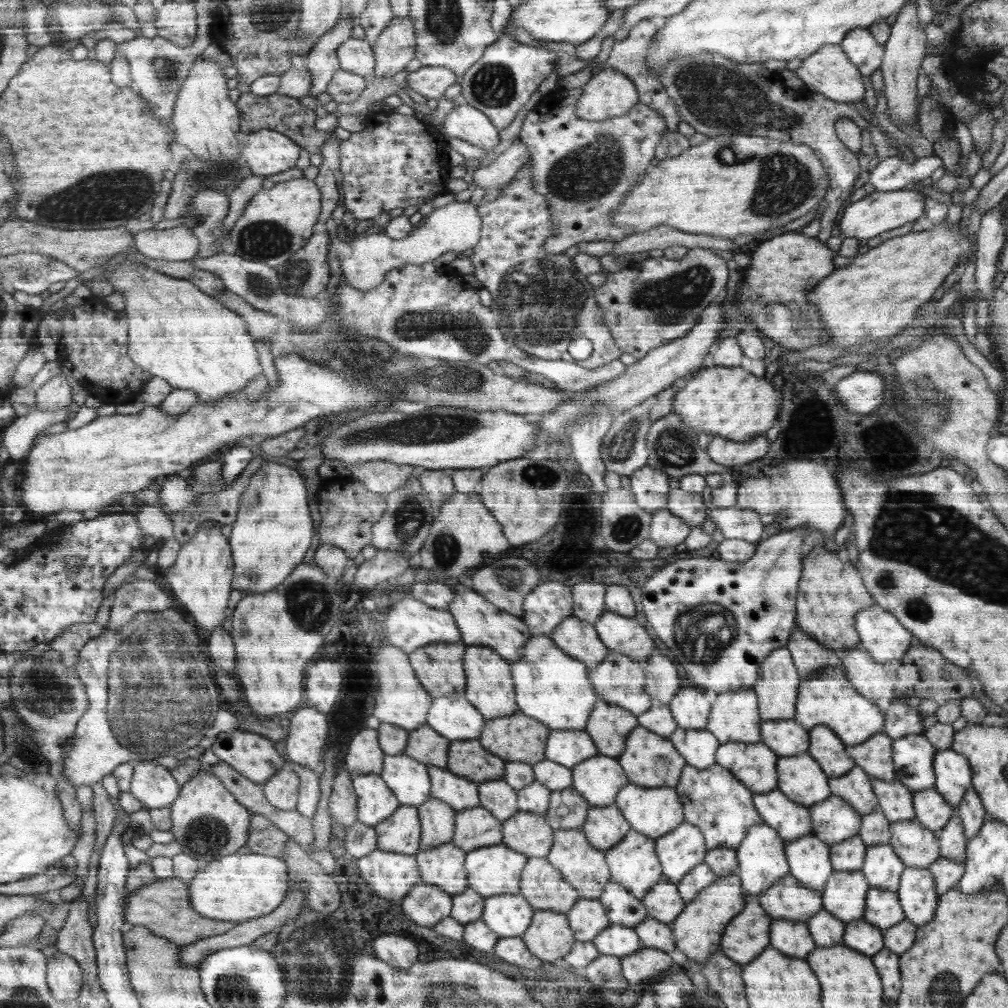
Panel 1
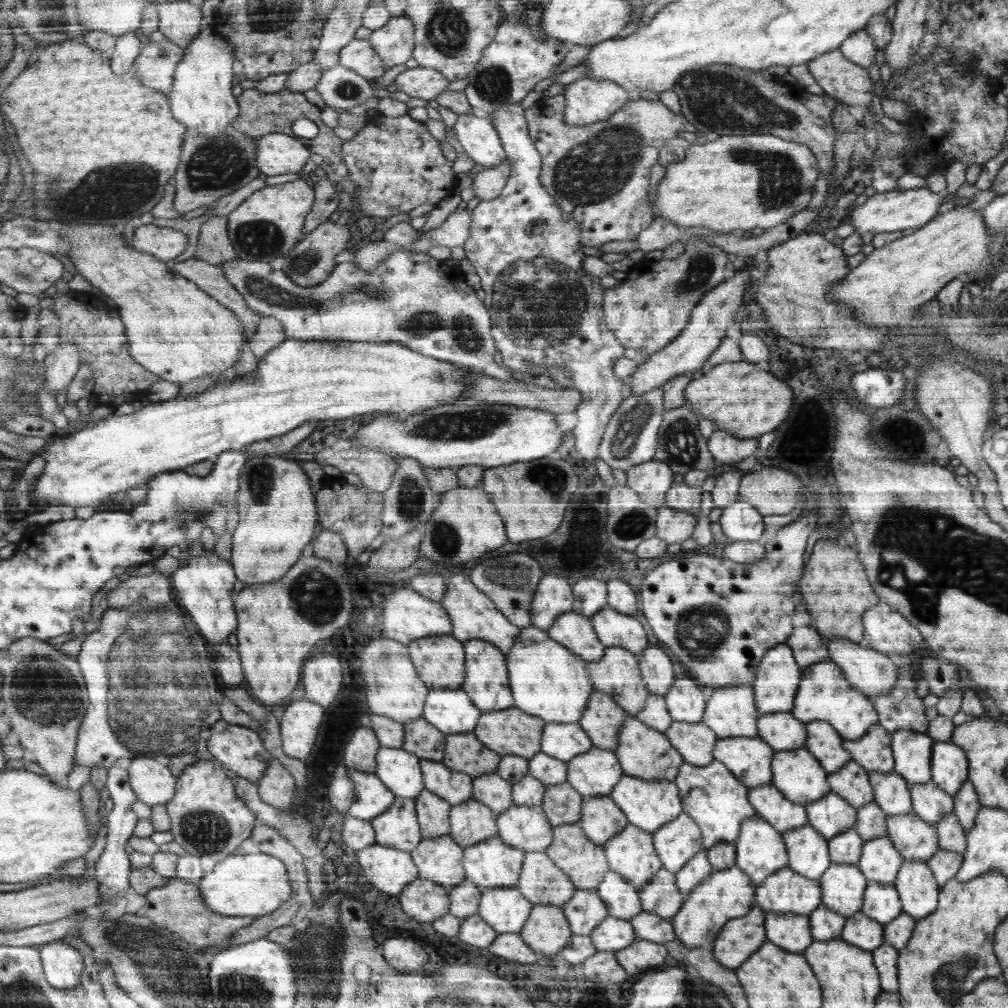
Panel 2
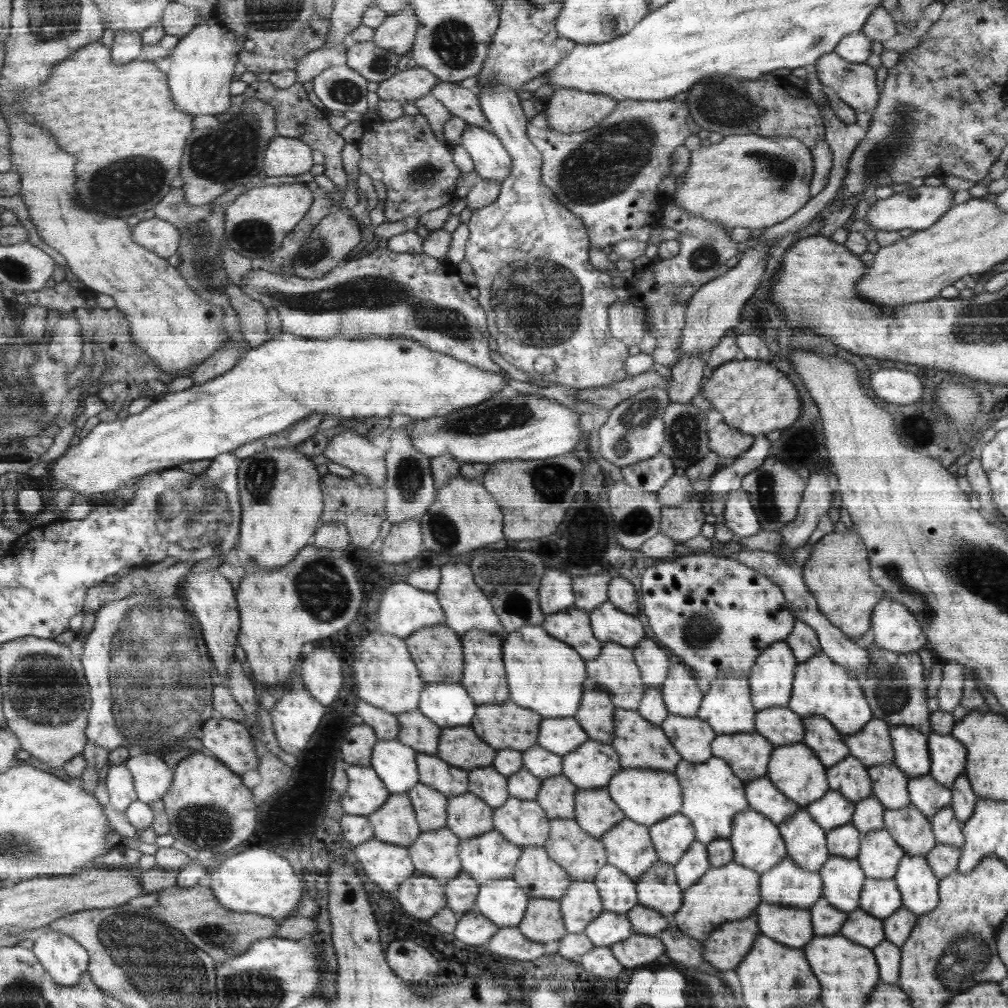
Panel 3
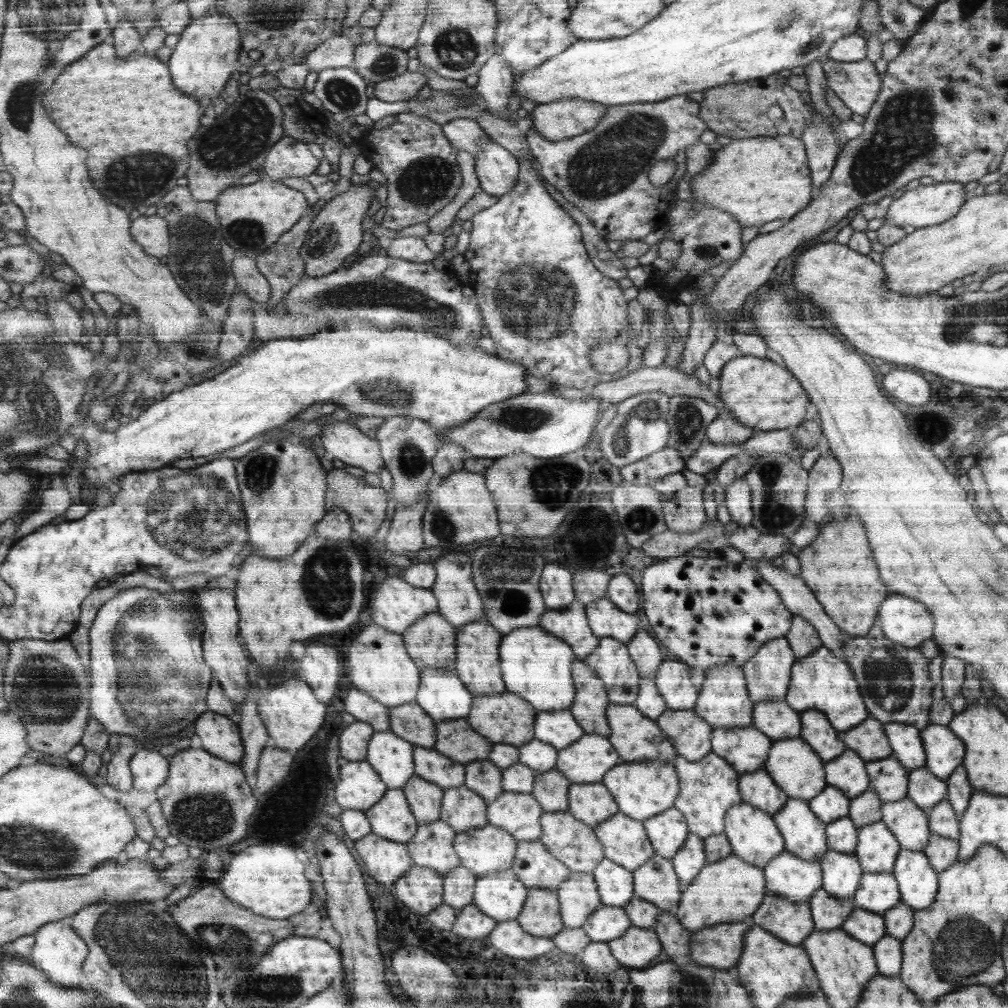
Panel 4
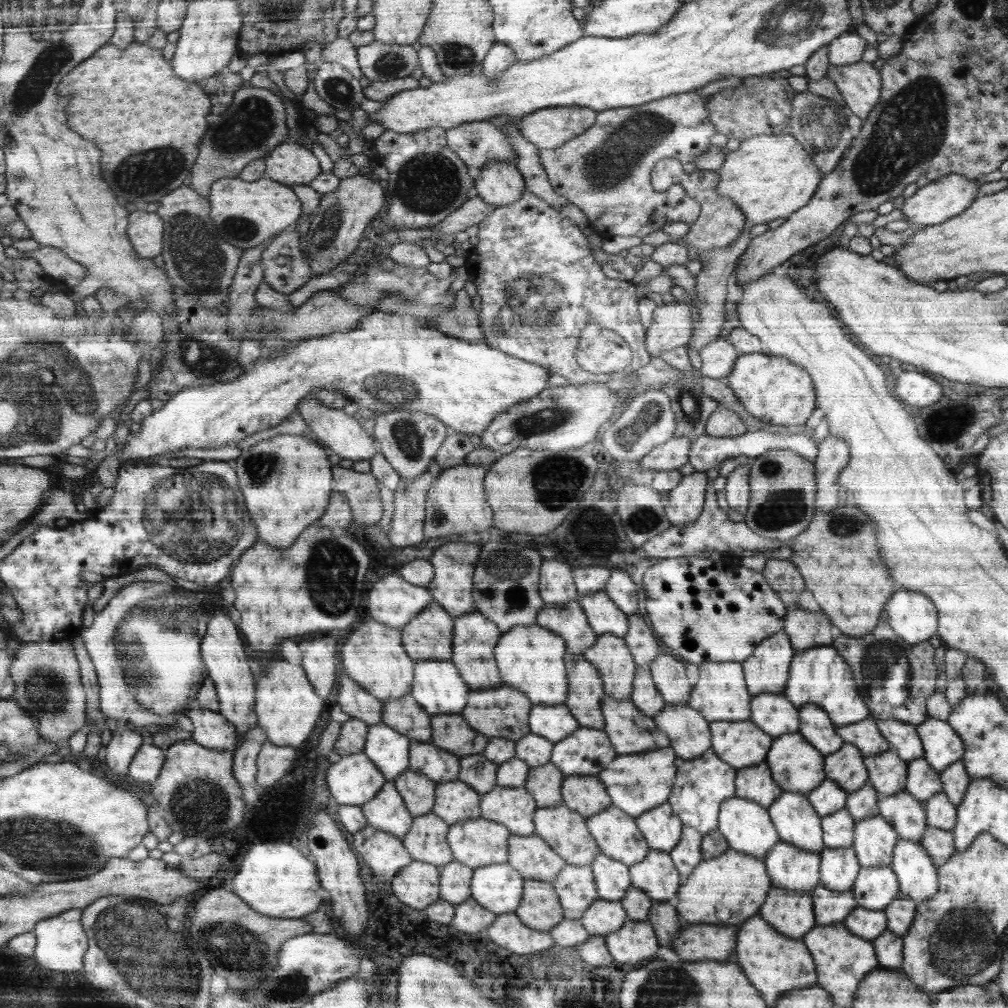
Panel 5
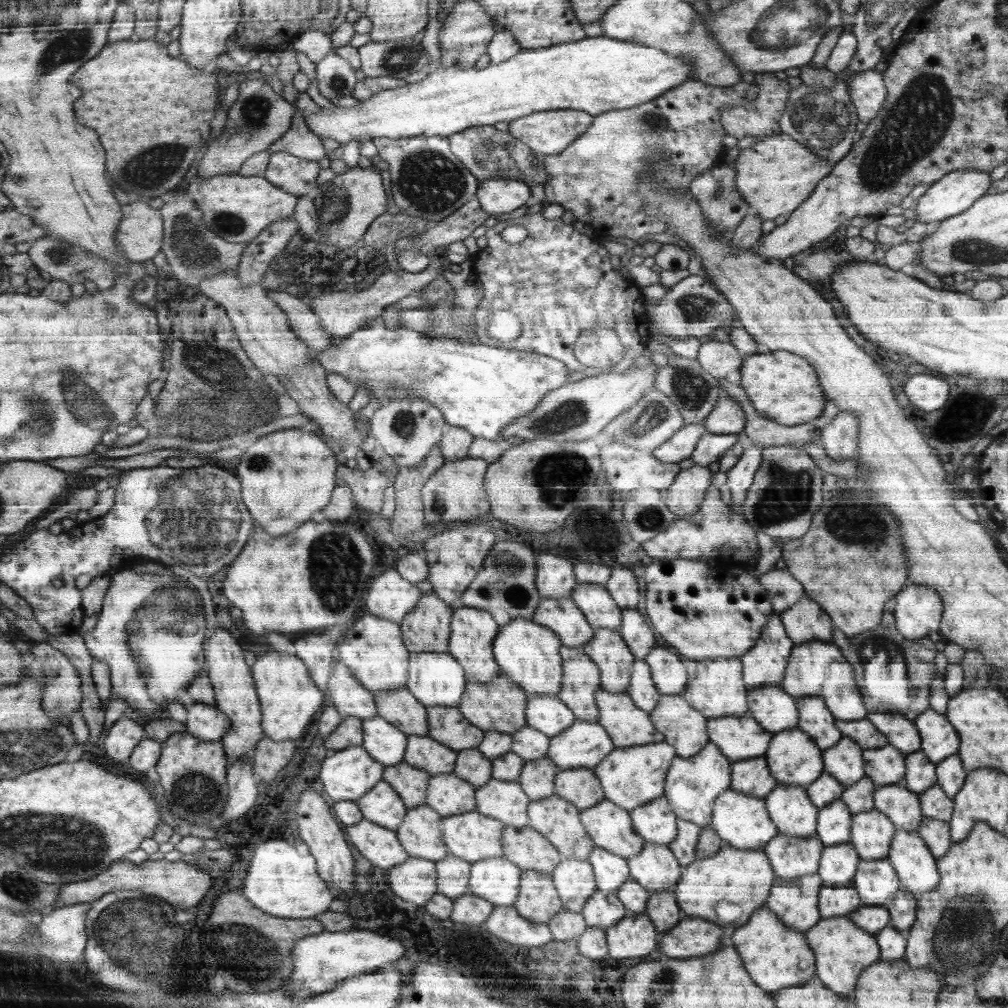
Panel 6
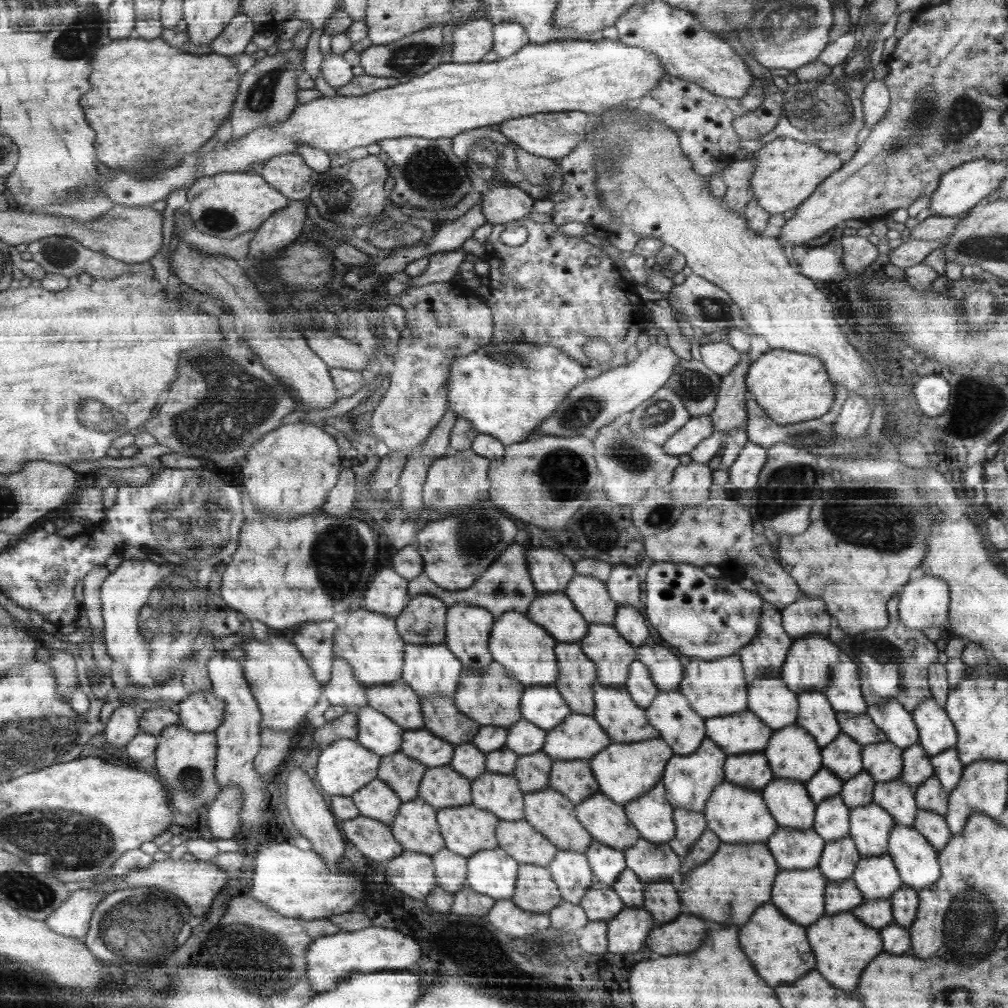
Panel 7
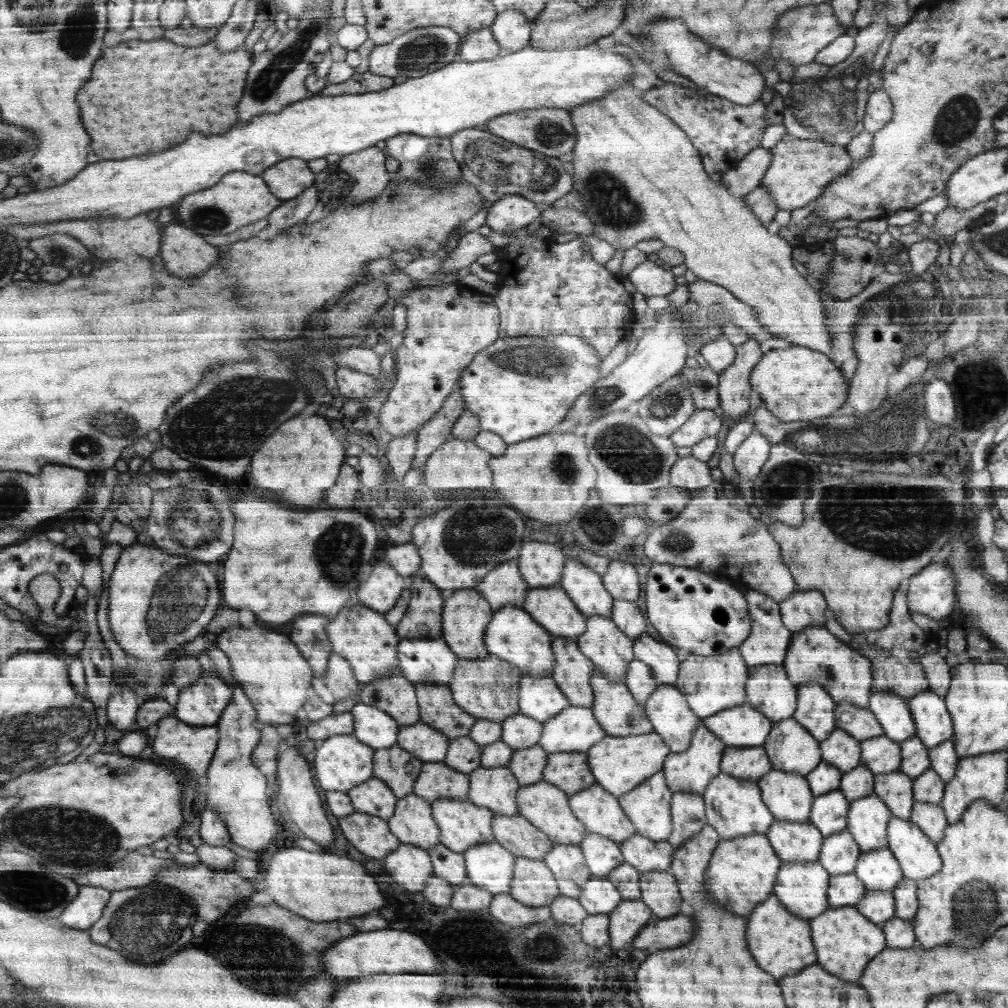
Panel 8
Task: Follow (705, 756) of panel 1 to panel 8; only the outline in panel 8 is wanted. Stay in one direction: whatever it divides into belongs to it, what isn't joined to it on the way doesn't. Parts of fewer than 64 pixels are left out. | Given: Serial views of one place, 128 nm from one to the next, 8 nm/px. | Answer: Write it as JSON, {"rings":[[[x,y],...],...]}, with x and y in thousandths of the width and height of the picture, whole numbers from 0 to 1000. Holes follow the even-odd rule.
{"rings":[[[654,680],[637,699],[650,724],[667,747],[683,745],[696,713],[682,696],[682,689],[668,680]]]}

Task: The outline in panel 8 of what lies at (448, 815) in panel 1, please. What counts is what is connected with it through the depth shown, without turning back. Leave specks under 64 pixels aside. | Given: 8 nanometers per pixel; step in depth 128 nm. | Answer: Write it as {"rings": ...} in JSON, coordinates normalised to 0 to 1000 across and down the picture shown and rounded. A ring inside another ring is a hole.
{"rings":[[[395,738],[385,743],[373,743],[371,771],[379,773],[395,793],[399,793],[410,788],[420,758],[419,753],[408,745],[401,745]]]}

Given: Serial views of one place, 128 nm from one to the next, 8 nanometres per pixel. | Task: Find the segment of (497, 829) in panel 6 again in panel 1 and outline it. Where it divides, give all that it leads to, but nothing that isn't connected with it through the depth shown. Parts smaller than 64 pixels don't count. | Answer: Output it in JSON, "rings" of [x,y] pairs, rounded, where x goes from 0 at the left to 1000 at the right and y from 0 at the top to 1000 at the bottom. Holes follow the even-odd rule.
{"rings":[[[502,838],[482,839],[463,845],[462,862],[466,881],[480,891],[515,887],[522,847]]]}

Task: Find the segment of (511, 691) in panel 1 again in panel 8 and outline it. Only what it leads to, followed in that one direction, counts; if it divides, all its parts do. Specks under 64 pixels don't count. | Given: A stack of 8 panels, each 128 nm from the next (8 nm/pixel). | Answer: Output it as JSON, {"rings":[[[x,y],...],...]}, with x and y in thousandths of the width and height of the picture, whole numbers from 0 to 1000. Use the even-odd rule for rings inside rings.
{"rings":[[[471,584],[450,585],[442,593],[442,599],[439,601],[438,633],[455,653],[478,655],[486,648],[483,645],[482,627],[489,611],[490,605],[480,593],[480,589]]]}

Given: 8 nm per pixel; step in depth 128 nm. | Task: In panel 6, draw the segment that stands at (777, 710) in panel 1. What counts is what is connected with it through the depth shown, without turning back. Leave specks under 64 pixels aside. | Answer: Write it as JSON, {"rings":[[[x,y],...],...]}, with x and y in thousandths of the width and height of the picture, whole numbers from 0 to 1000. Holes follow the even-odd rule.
{"rings":[[[772,609],[766,611],[766,617],[762,616],[762,625],[753,634],[750,645],[736,651],[738,677],[746,685],[774,680],[789,643]]]}

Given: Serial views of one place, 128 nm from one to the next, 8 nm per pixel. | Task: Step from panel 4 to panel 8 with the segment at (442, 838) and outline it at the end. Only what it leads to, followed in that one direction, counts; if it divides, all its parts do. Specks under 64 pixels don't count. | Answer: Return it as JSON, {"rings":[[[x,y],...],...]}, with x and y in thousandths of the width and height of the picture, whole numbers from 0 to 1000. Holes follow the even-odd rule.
{"rings":[[[407,788],[395,793],[392,809],[384,816],[399,837],[415,839],[424,844],[438,837],[438,824],[432,815],[431,803],[417,789]]]}

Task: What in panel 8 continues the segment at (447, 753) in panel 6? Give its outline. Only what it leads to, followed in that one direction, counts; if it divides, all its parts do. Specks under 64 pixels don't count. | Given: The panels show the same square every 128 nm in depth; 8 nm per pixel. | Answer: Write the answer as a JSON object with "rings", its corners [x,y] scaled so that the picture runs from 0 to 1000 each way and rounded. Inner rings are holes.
{"rings":[[[418,714],[412,719],[399,720],[396,724],[395,740],[401,745],[408,745],[420,757],[439,757],[446,743],[446,734],[438,725]]]}

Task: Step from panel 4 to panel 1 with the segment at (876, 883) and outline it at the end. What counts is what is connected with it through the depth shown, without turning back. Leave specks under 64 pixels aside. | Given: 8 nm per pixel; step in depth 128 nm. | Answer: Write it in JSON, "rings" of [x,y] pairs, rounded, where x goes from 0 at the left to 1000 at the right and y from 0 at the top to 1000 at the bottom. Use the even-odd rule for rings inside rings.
{"rings":[[[863,882],[859,890],[857,913],[877,923],[899,913],[889,884]]]}

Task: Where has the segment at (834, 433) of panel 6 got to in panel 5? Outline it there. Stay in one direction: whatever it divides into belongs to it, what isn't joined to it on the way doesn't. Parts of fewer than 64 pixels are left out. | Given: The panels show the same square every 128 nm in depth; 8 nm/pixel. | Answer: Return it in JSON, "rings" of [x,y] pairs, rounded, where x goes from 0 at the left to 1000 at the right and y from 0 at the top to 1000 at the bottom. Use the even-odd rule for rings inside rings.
{"rings":[[[821,431],[812,441],[812,452],[806,459],[808,470],[810,470],[810,484],[821,484],[829,480],[831,470],[841,458],[841,452],[844,452],[841,440],[835,435],[829,435]]]}

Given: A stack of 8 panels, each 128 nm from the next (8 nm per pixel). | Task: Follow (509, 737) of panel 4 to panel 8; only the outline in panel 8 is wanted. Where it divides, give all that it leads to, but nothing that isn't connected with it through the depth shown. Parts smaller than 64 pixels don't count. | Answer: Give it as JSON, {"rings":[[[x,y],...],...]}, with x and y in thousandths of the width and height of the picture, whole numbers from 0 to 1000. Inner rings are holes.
{"rings":[[[487,648],[478,655],[455,653],[451,671],[444,679],[450,688],[450,695],[475,714],[490,714],[497,717],[515,707],[515,681],[518,679],[518,667],[515,663]]]}

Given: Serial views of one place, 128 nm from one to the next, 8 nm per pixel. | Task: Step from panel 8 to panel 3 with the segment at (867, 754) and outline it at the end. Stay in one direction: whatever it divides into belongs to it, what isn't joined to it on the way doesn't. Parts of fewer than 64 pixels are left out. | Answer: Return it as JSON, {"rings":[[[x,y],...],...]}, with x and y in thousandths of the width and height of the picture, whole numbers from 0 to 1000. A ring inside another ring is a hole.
{"rings":[[[888,757],[863,762],[867,790],[882,804],[892,804],[903,798],[904,788],[899,784],[899,767]]]}

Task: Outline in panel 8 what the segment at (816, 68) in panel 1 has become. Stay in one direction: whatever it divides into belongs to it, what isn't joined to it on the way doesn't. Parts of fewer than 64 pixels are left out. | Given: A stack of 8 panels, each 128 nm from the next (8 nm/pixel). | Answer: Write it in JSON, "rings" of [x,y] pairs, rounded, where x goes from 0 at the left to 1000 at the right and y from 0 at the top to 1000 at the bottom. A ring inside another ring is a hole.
{"rings":[[[869,88],[861,93],[856,116],[856,128],[867,133],[877,127],[887,115],[887,102],[883,94],[876,88]]]}

